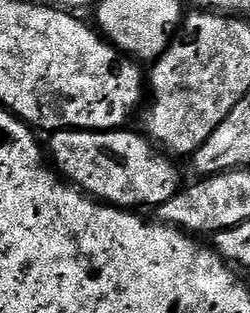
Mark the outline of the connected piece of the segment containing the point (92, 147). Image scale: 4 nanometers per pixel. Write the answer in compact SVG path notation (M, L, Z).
M66 130L52 133L47 152L51 157L54 169L74 188L80 188L87 196L100 200L103 204L111 204L115 208L126 210L156 210L163 202L175 198L175 194L183 187L181 172L174 161L162 149L158 148L148 136L140 131L114 130L111 132L78 132Z

